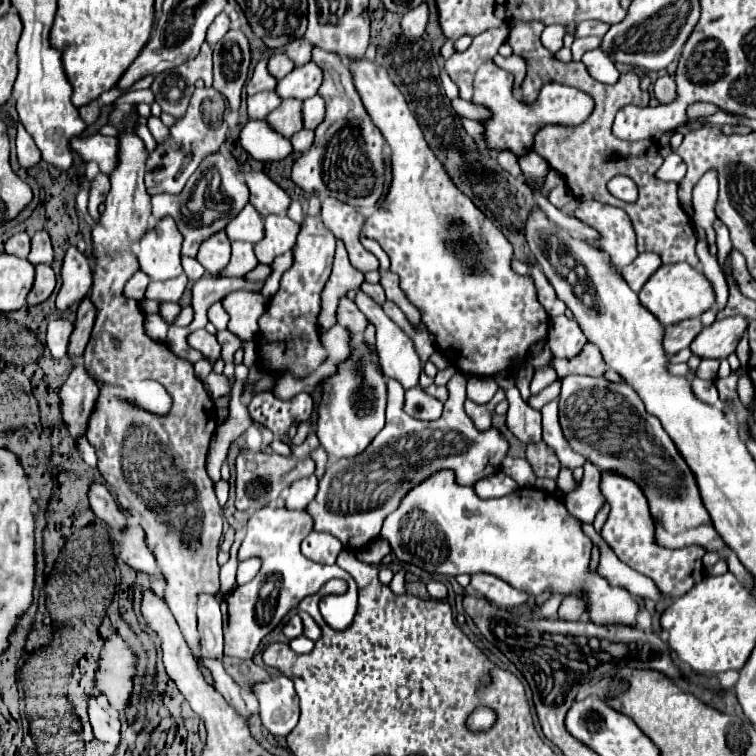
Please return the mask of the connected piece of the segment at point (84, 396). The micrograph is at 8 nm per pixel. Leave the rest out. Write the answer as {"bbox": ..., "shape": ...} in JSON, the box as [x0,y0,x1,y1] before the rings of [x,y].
{"bbox":[62,363,98,439],"shape":[[[82,363],[72,369],[68,381],[62,385],[62,417],[68,425],[72,439],[76,439],[84,431],[88,415],[96,405],[98,391],[98,381],[92,379],[92,375],[88,375]]]}

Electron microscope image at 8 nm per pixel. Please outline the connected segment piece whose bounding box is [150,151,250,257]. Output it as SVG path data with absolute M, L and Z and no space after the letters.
M216 151L216 155L208 155L204 163L194 171L192 179L188 179L186 187L178 195L154 195L150 199L152 203L152 217L154 221L160 221L164 217L172 217L184 235L184 245L182 245L182 255L196 257L198 247L204 239L212 237L216 231L222 231L230 219L234 219L244 205L248 203L248 187L246 183L238 177L236 169L236 159L224 157L222 151Z

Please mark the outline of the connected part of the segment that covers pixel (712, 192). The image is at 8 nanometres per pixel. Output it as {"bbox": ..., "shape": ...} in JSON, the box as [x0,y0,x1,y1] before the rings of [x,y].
{"bbox":[692,171,718,245],"shape":[[[708,171],[702,175],[702,179],[694,187],[692,221],[696,227],[704,227],[704,231],[708,235],[706,239],[710,245],[714,245],[714,241],[716,241],[716,233],[712,227],[712,223],[716,221],[716,213],[714,213],[716,197],[718,197],[718,179],[716,179],[714,171]]]}

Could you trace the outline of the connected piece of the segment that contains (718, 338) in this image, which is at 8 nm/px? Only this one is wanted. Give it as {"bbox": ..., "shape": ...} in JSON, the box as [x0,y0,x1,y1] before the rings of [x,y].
{"bbox":[690,315,748,359],"shape":[[[740,315],[714,321],[710,327],[704,327],[700,335],[696,335],[690,351],[702,359],[726,359],[736,349],[746,327],[748,321]]]}

